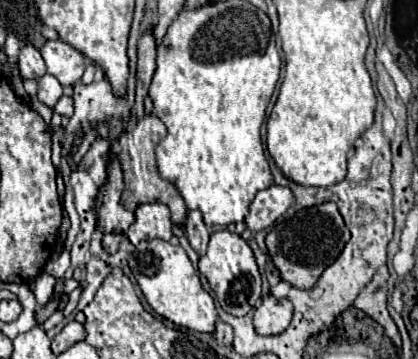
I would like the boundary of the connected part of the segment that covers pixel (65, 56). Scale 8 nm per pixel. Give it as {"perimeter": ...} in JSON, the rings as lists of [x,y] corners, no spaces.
{"perimeter":[[[56,38],[46,40],[46,44],[40,48],[42,58],[46,62],[48,74],[56,76],[62,86],[76,84],[84,74],[84,54],[80,54],[74,46],[68,46],[68,42]]]}

